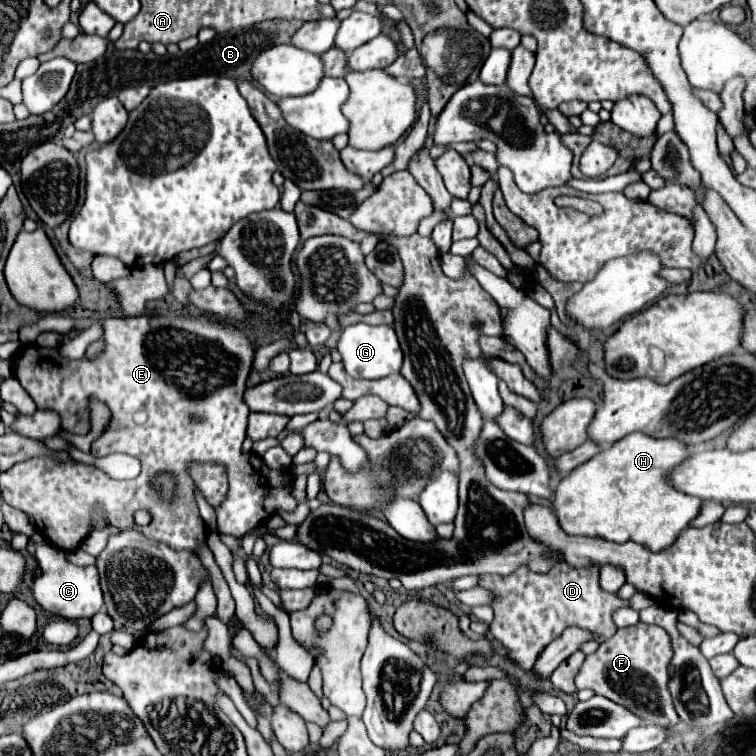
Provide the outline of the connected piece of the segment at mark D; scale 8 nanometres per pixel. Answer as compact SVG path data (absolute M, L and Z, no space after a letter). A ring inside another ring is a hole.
M558 564L548 574L534 574L528 568L518 568L510 576L482 574L478 576L478 586L486 588L494 600L494 620L490 624L490 636L500 640L508 650L508 658L528 672L542 646L558 638L566 628L576 626L596 634L596 642L602 644L614 636L618 630L612 614L618 608L630 606L630 602L620 600L616 594L600 588L600 566L574 568L570 564Z

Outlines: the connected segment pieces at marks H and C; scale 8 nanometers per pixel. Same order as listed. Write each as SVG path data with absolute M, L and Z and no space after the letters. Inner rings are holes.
M632 432L630 436L618 440L610 448L602 450L602 454L594 456L590 462L574 468L554 492L554 510L562 530L570 536L590 536L604 538L610 542L638 542L650 546L654 552L662 552L670 548L684 528L692 524L692 520L702 510L702 498L684 494L676 490L670 482L670 472L682 464L690 456L690 446L676 438L652 438L642 432Z
M38 546L36 548L36 558L42 566L42 576L36 578L32 590L36 596L36 602L62 618L68 620L78 620L78 618L92 618L100 610L104 610L104 596L100 588L100 576L96 566L76 566L70 560L64 558L62 550L56 550L54 546Z

